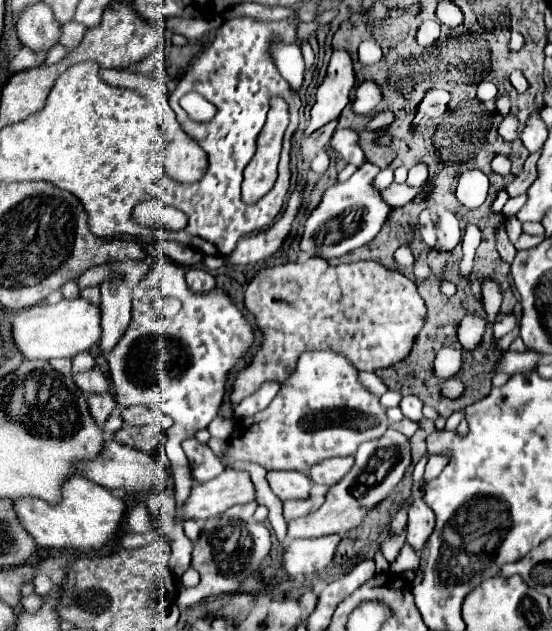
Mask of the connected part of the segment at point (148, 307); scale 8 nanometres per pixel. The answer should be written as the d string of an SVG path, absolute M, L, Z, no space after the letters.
M158 258L156 266L146 274L146 278L132 290L132 322L116 348L108 354L110 378L116 390L116 400L120 406L140 404L152 406L174 420L174 432L168 432L166 454L170 460L170 472L174 478L174 498L180 506L192 488L190 466L182 450L182 440L192 438L198 430L208 428L212 418L216 418L226 392L226 374L230 370L240 370L248 364L248 348L254 340L254 328L248 324L246 316L234 306L232 298L220 288L208 294L194 294L188 290L184 280L184 268L166 258Z

